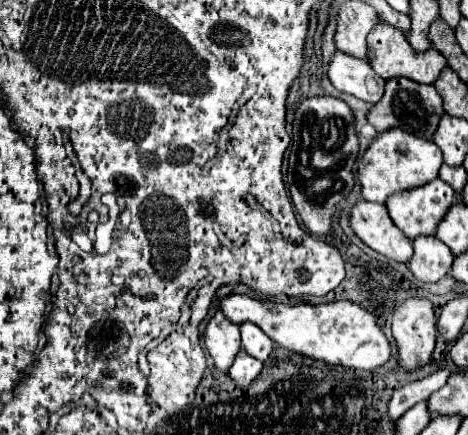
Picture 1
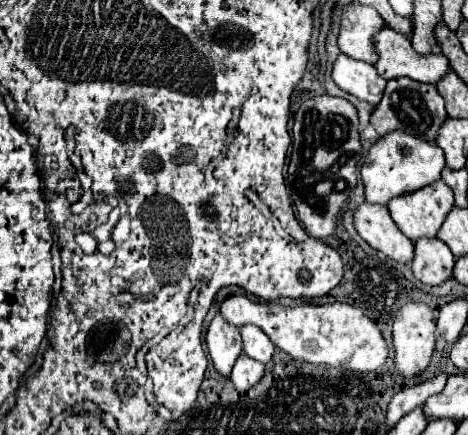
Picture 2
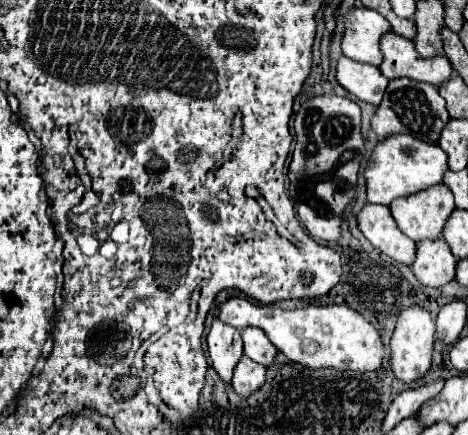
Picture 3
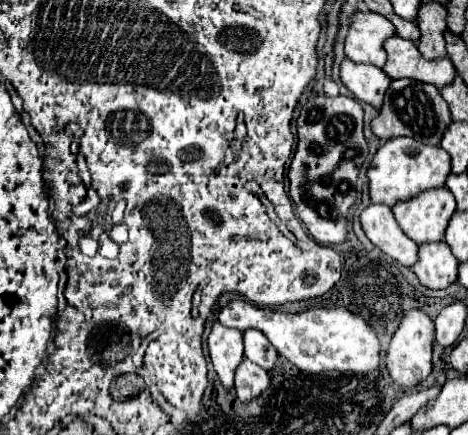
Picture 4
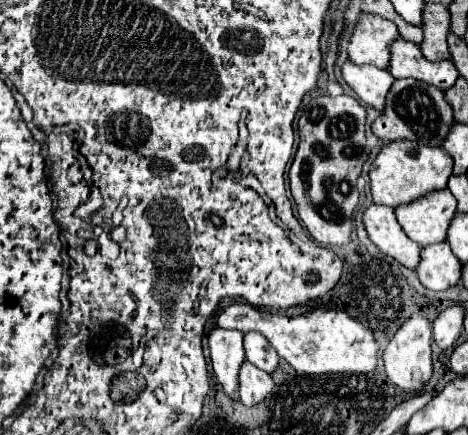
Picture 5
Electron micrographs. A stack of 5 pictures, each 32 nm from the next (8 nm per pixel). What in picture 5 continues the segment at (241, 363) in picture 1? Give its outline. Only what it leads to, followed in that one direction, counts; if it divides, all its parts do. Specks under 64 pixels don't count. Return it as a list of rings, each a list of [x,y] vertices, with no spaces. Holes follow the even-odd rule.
[[[244,362],[240,368],[240,402],[244,406],[256,406],[272,392],[274,382],[272,376],[264,370]]]

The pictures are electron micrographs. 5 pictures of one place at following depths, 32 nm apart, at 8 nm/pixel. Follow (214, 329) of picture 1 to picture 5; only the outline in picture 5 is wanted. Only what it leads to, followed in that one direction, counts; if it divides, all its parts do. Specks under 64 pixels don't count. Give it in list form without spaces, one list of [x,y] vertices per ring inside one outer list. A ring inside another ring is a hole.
[[[214,328],[210,332],[210,356],[212,368],[218,382],[224,388],[224,394],[232,400],[238,398],[238,372],[244,364],[244,346],[242,332]]]

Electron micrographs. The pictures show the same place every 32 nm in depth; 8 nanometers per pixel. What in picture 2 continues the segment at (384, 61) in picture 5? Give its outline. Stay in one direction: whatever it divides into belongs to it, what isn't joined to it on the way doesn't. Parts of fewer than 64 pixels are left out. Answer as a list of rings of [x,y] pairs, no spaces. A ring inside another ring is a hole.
[[[352,2],[342,10],[342,28],[338,36],[340,50],[346,56],[374,64],[376,44],[372,44],[372,36],[376,36],[376,32],[380,32],[384,24],[384,18],[374,8]]]

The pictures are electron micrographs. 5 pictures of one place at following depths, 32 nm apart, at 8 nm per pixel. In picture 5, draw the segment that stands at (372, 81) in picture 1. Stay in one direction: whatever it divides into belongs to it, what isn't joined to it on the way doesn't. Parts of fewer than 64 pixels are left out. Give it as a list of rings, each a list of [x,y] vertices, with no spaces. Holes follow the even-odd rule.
[[[352,62],[342,66],[342,74],[364,104],[376,108],[378,112],[384,110],[384,100],[394,84],[394,76],[376,66],[356,66]]]

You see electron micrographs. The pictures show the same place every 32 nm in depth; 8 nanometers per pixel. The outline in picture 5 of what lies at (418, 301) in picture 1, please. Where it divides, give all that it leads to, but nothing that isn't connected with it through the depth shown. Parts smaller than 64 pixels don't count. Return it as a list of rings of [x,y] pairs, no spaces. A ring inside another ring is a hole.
[[[412,314],[390,340],[384,350],[384,370],[388,380],[404,394],[420,394],[424,384],[432,378],[432,360],[430,360],[430,344],[432,344],[432,326],[422,314]]]

